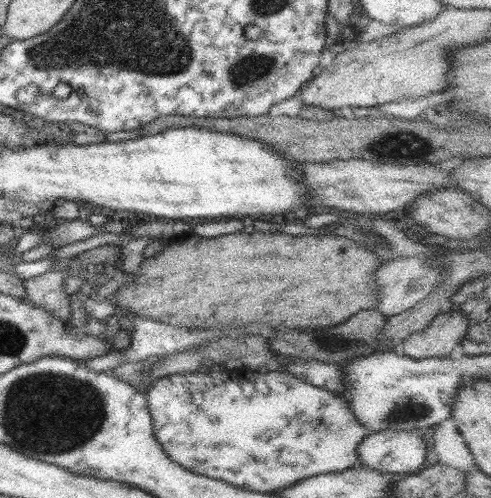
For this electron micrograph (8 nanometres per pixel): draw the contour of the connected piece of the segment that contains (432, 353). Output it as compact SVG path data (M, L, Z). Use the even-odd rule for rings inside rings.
M458 308L439 313L424 330L408 336L402 343L403 354L422 360L449 356L466 336L469 322Z

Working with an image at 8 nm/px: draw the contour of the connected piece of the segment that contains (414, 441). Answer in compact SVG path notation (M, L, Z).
M420 428L383 430L370 433L357 446L360 464L378 473L406 473L420 470L426 462L426 443Z

